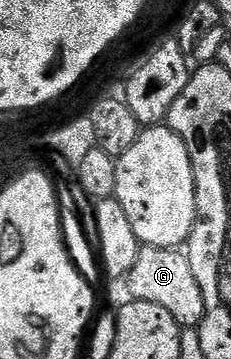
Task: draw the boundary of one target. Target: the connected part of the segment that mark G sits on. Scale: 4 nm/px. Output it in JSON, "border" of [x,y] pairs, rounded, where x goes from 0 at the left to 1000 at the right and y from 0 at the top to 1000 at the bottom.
{"border":[[[623,682],[602,696],[602,719],[584,719],[584,741],[567,741],[550,772],[554,791],[554,822],[571,833],[602,841],[671,841],[671,852],[706,852],[706,864],[723,864],[723,875],[758,886],[788,919],[848,919],[887,891],[896,813],[870,805],[874,772],[835,760],[827,730],[797,699]]]}

